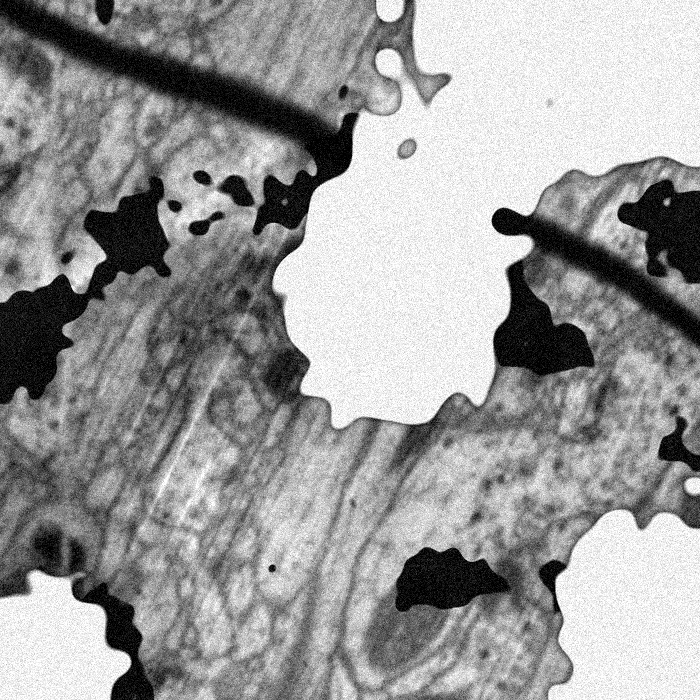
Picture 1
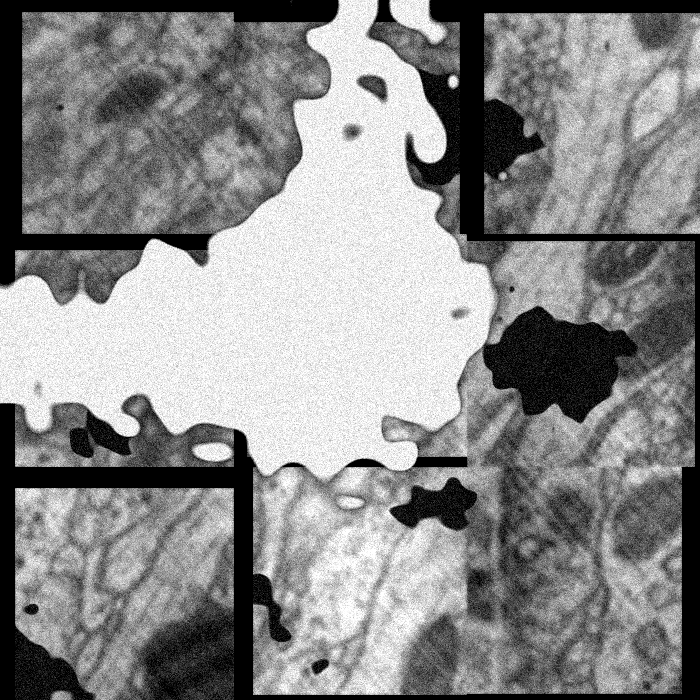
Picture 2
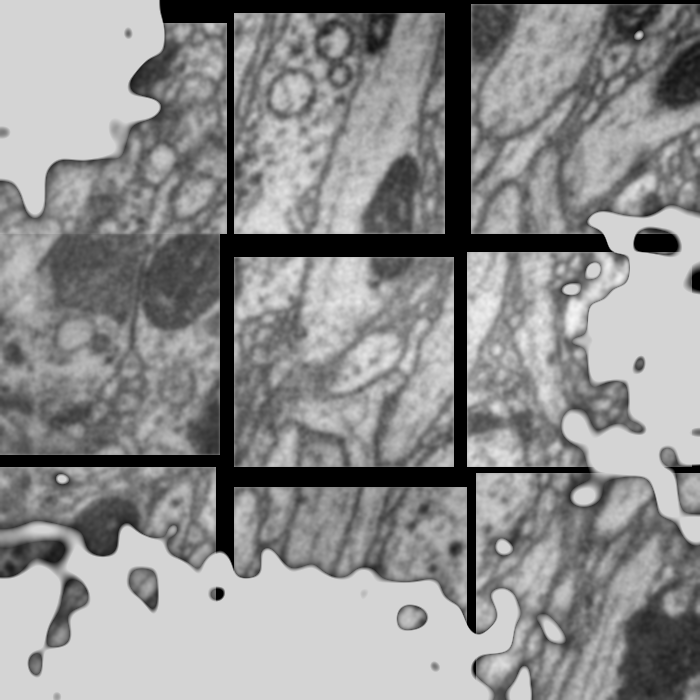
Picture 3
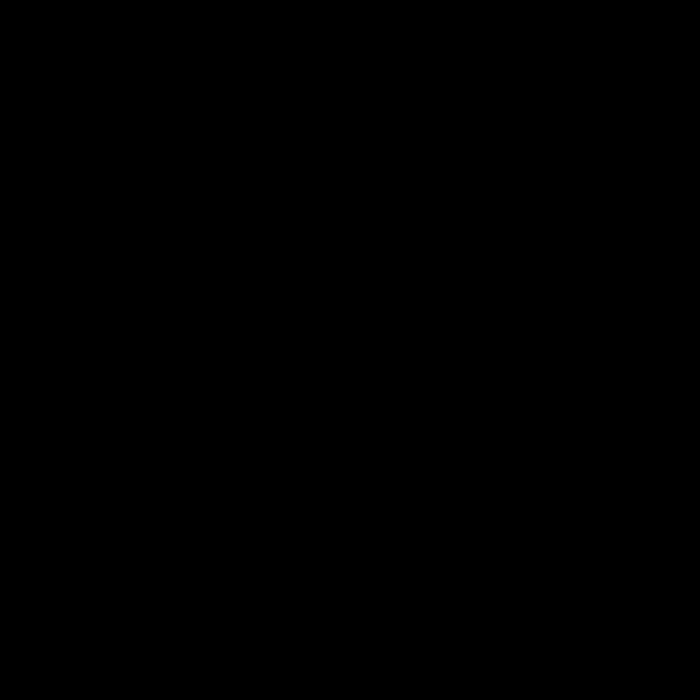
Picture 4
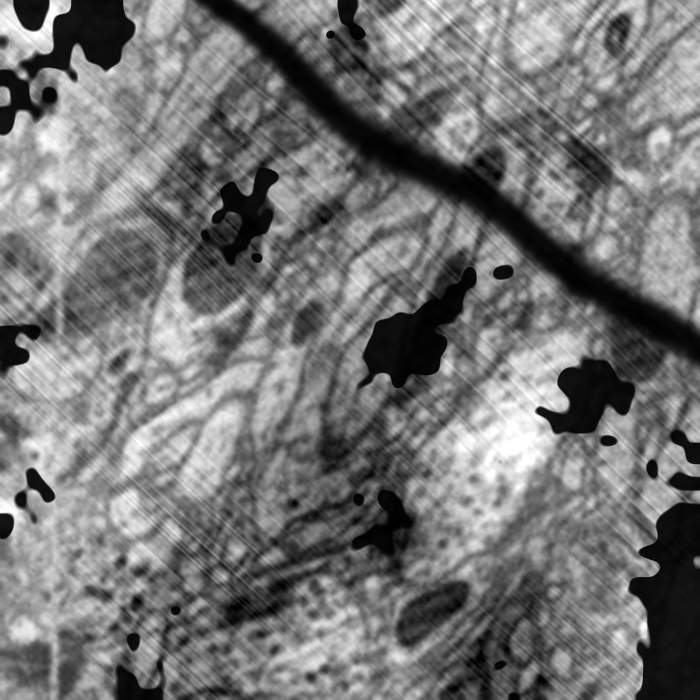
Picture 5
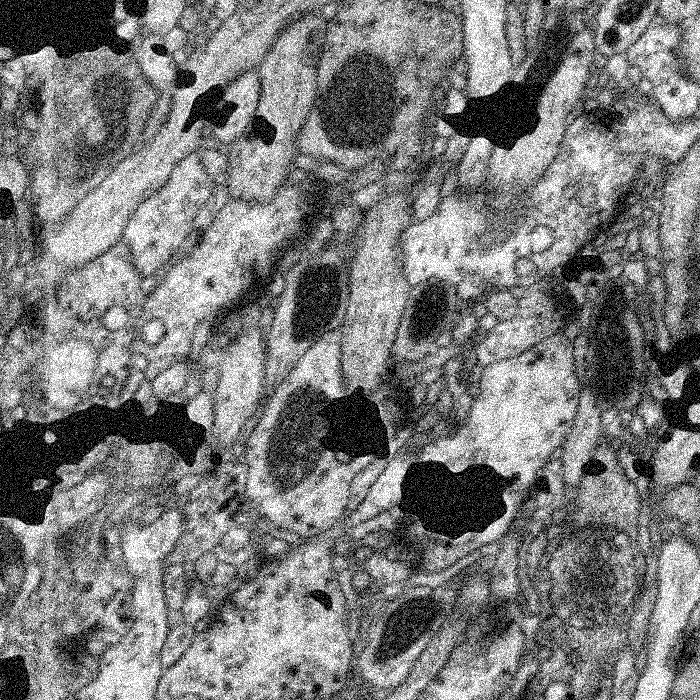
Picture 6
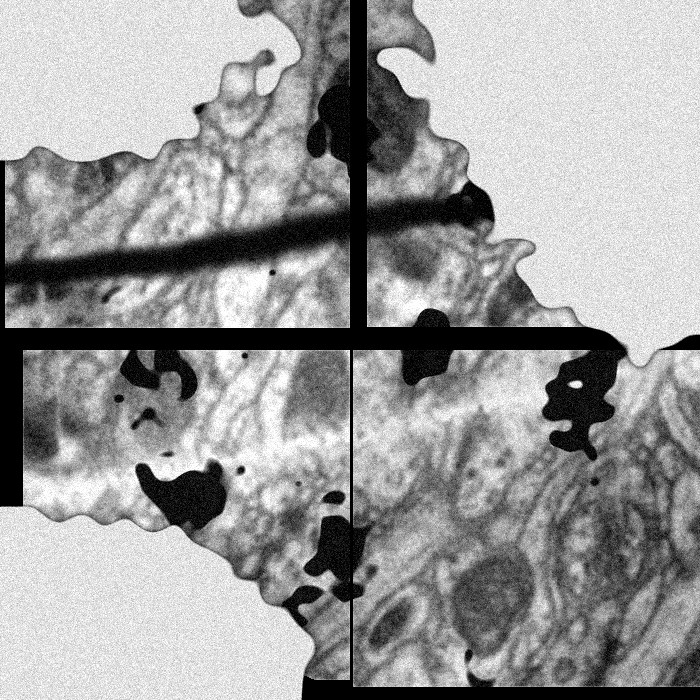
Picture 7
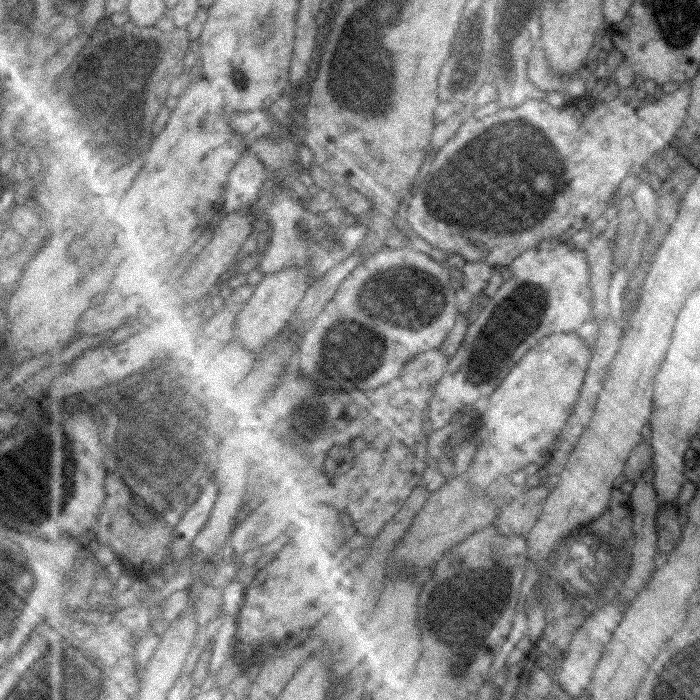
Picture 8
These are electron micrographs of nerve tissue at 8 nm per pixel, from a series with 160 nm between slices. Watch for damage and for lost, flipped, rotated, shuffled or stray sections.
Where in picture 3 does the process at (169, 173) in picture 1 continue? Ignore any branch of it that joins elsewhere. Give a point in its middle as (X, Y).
(194, 194)

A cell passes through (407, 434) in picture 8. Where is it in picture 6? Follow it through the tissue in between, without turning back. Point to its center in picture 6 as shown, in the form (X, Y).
(294, 479)

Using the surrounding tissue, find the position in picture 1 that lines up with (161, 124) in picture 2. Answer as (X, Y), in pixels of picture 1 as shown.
(155, 564)

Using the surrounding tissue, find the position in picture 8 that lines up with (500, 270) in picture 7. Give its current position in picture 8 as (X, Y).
(490, 303)

